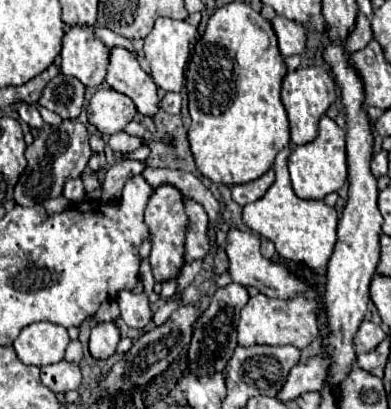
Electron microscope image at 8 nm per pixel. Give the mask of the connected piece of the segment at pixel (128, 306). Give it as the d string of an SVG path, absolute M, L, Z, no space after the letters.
M120 291L118 297L116 297L116 303L120 307L120 317L124 319L124 323L128 327L144 329L150 323L152 313L150 313L150 307L148 307L146 293L136 295L132 291Z

